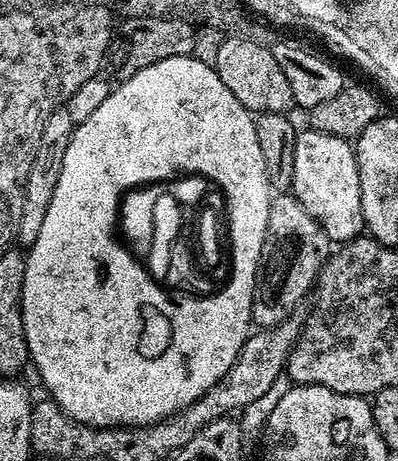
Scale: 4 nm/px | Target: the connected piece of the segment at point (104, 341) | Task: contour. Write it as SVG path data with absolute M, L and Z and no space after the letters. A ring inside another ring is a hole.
M162 59L152 65L151 71L145 72L139 79L130 77L119 82L118 87L125 91L120 98L109 95L106 103L90 115L82 124L75 126L72 138L66 147L64 156L60 158L60 174L54 187L54 195L46 207L46 215L42 219L42 227L38 231L38 237L27 250L24 262L24 286L22 287L22 315L24 316L24 334L28 344L28 355L31 364L36 364L44 385L48 388L47 396L59 405L60 410L68 417L73 417L82 425L90 425L93 429L114 429L117 427L131 427L134 425L152 425L156 421L165 421L173 417L180 409L185 409L194 399L198 399L230 367L236 362L236 356L242 351L245 341L250 336L252 323L252 296L254 295L254 283L256 282L256 268L260 262L262 243L266 235L266 219L270 211L270 203L274 196L274 190L268 184L266 175L266 163L262 163L262 150L258 147L258 135L240 117L211 117L216 105L212 101L188 101L188 85L184 82L184 64L180 59ZM164 149L172 149L172 158L164 162ZM176 169L203 169L204 173L210 173L219 178L228 190L230 206L232 206L233 236L236 237L236 263L237 278L232 282L229 291L216 297L216 301L168 301L160 289L152 289L152 281L132 265L132 257L112 241L112 213L115 212L116 196L128 185L130 180L142 179L145 183L161 175L164 171Z

